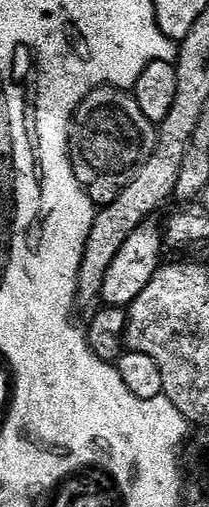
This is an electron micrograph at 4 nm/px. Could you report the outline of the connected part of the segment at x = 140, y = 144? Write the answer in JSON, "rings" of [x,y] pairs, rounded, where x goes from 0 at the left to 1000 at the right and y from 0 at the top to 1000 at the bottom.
{"rings":[[[469,172],[431,179],[421,191],[354,219],[354,237],[335,241],[335,323],[364,341],[364,357],[411,375],[431,394],[459,404],[526,400],[622,363],[632,349],[727,310],[727,294],[756,276],[742,245],[670,223],[670,207],[646,199],[636,185],[584,176],[536,172]]]}

